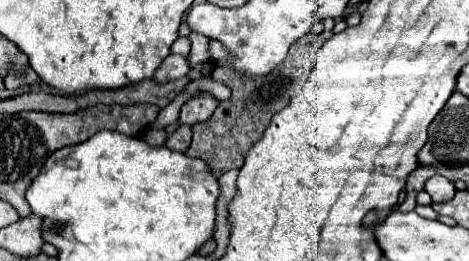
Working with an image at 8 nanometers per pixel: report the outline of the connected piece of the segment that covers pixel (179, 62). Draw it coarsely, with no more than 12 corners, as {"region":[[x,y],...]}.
{"region":[[169,55],[157,69],[155,81],[169,83],[185,77],[187,57]]}

